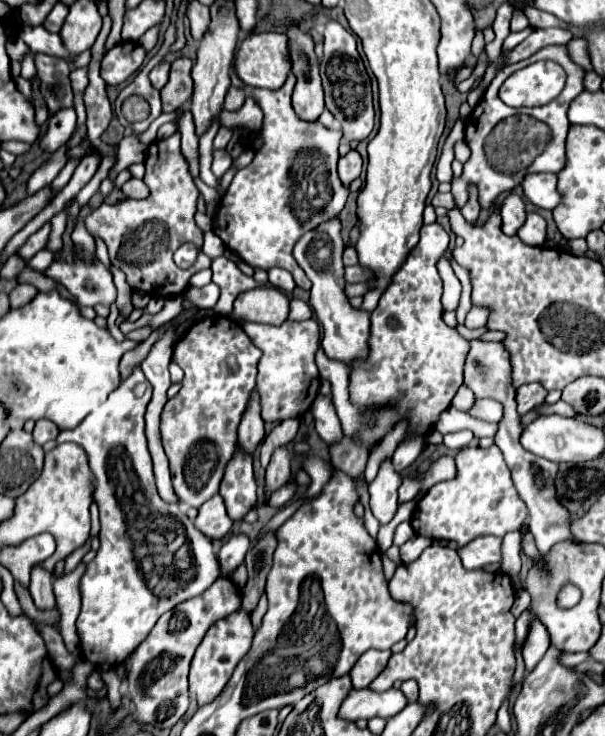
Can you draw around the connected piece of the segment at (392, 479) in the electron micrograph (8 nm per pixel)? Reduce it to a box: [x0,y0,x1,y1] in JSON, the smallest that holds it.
[369,461,401,525]

